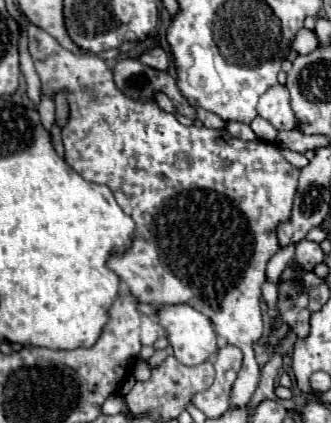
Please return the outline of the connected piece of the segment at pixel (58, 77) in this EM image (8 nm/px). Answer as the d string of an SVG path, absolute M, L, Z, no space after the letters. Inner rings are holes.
M33 24L29 26L27 36L29 54L41 78L43 92L53 96L57 90L69 90L67 100L71 116L61 128L65 162L85 180L109 186L117 204L137 224L133 246L123 256L111 256L109 268L129 286L139 302L153 306L189 304L213 322L221 340L239 346L245 358L231 390L231 404L247 406L261 378L253 346L263 334L259 296L265 282L265 266L269 258L281 250L277 226L291 218L299 170L279 154L275 144L239 140L225 128L183 126L175 114L163 112L155 100L139 100L121 94L113 82L113 72L95 54L75 56Z

